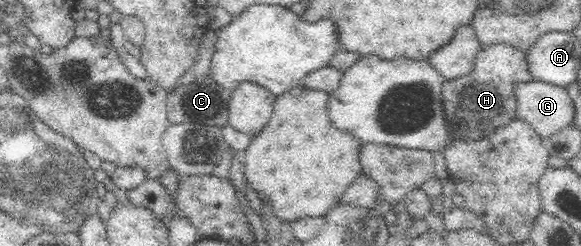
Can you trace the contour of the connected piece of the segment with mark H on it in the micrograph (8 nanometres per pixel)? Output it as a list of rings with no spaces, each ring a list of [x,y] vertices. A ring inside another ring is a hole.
[[[493,43],[485,46],[482,53],[476,59],[476,65],[470,73],[450,78],[444,83],[444,104],[448,118],[452,120],[456,128],[456,138],[468,136],[468,138],[479,138],[492,133],[499,125],[508,123],[517,117],[518,92],[514,90],[515,83],[532,80],[532,70],[528,62],[528,52],[509,43]]]

